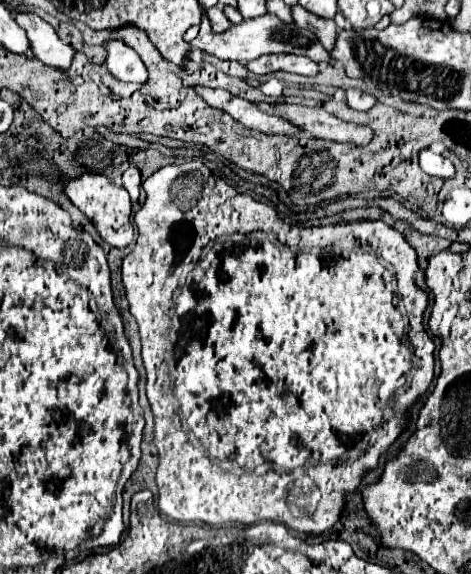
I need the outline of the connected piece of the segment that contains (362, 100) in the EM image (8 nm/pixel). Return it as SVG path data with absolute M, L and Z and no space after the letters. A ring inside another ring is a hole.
M345 89L345 101L351 109L357 109L357 111L369 111L377 103L375 97L371 97L359 89Z

